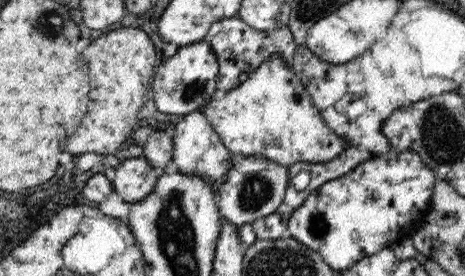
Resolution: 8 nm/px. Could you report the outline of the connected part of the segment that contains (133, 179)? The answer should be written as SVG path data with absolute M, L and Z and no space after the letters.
M143 156L123 160L114 170L114 191L129 203L140 202L146 198L163 173L162 168L152 166Z

